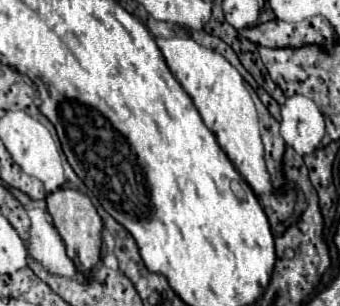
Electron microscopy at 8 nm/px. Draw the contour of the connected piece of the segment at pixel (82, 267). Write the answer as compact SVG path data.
M61 188L47 196L47 210L53 218L53 224L59 232L59 236L65 242L67 256L73 260L77 272L83 276L91 276L91 268L95 268L95 264L99 264L101 248L103 248L103 234L101 234L103 222L101 222L101 216L97 214L95 206L83 192L73 190L73 188Z

